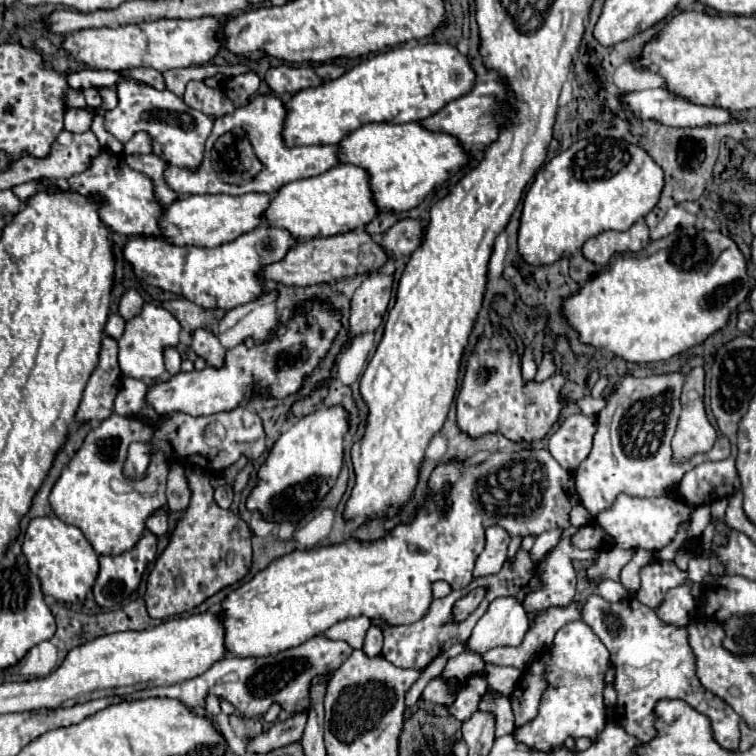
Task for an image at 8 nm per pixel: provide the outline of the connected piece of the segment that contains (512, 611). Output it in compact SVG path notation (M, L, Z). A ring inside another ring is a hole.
M513 597L495 599L465 641L469 653L487 653L501 645L519 645L529 629L529 617Z

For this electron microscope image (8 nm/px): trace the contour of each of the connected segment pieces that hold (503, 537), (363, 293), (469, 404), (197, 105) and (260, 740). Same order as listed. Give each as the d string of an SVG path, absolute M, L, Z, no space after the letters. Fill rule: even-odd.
M499 525L487 527L485 529L485 549L475 559L473 575L481 577L481 575L497 573L507 559L509 541L511 541L511 537L503 527L499 527Z
M369 273L363 279L363 283L355 289L351 297L347 331L349 339L355 339L357 335L363 333L371 333L381 325L381 317L391 299L391 287L393 287L391 275Z
M501 331L491 339L481 337L467 361L463 385L457 397L457 425L471 437L499 431L515 443L521 439L531 443L543 439L557 423L557 417L563 409L559 391L565 385L565 379L557 373L543 383L523 383L521 363L511 347L513 345L507 331ZM493 343L503 343L503 347L493 353Z
M189 81L187 83L183 101L189 107L193 107L197 111L203 111L205 115L209 115L213 119L221 117L221 115L227 115L229 111L235 109L231 99L221 89L211 89L201 81Z
M293 715L285 721L275 721L267 731L247 741L247 751L255 755L263 755L277 747L299 741L303 735L303 727L305 727L305 715Z

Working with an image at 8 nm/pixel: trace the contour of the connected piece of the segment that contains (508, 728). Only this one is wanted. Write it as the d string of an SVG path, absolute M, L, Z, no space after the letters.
M487 689L483 699L479 701L477 709L483 709L483 711L487 711L487 713L491 713L495 717L495 737L503 737L503 735L515 731L509 697Z

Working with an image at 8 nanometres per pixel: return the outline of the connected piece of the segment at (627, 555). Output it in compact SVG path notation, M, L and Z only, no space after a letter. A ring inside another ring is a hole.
M611 545L609 549L603 549L599 557L595 559L597 565L591 565L585 575L591 583L601 583L603 579L619 581L619 573L625 567L625 563L633 557L633 551L625 551L621 547Z

